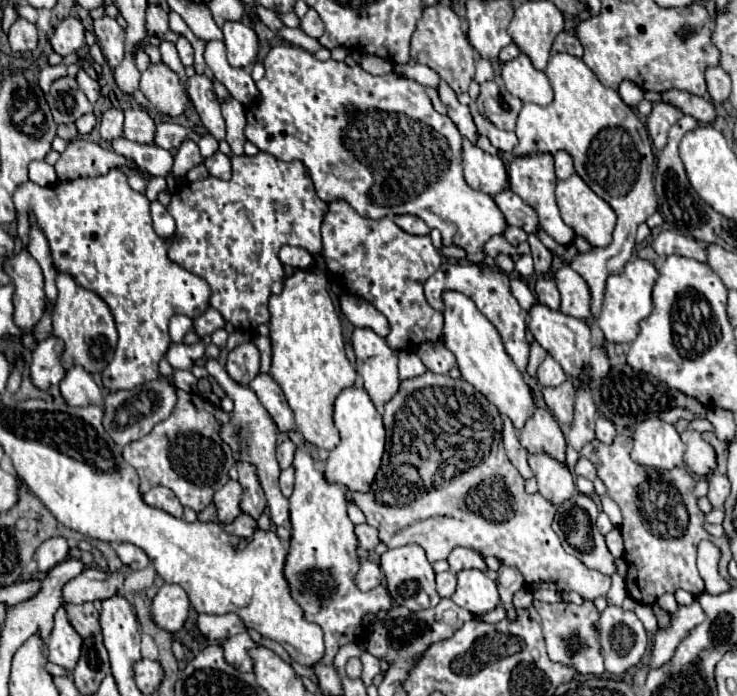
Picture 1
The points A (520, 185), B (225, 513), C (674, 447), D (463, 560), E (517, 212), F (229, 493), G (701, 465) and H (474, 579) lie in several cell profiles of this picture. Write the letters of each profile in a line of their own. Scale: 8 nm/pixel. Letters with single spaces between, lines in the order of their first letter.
A
B F
C
D
E
G
H

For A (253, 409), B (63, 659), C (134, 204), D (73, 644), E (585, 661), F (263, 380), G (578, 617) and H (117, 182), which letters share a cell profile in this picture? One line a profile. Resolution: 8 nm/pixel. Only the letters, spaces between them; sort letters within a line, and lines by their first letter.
A
B D
C H
E G
F

